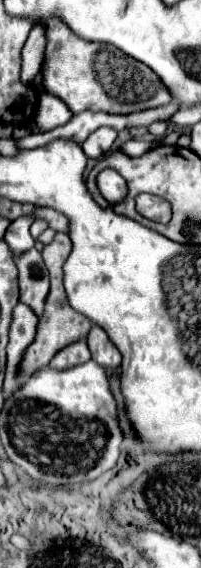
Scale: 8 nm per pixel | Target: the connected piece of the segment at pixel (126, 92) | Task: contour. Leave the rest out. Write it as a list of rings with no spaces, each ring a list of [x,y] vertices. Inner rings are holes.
[[[49,20],[45,38],[47,38],[47,46],[45,46],[45,60],[43,60],[43,66],[41,66],[41,72],[43,72],[41,90],[51,94],[51,96],[57,96],[59,100],[63,100],[73,114],[79,114],[79,112],[85,112],[85,110],[109,112],[109,114],[131,114],[131,112],[149,110],[149,108],[157,108],[157,106],[163,106],[167,102],[171,102],[171,96],[169,96],[167,88],[153,74],[153,70],[149,70],[139,60],[119,52],[115,46],[83,40],[83,38],[75,36],[59,20]]]

